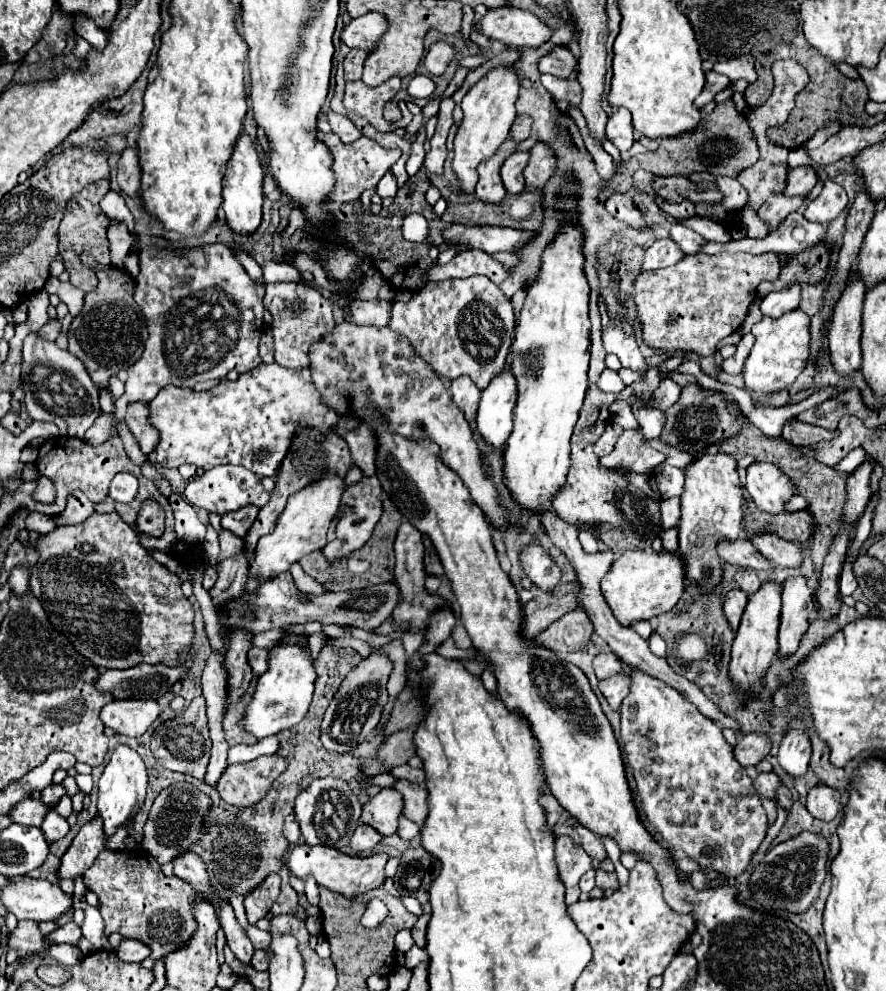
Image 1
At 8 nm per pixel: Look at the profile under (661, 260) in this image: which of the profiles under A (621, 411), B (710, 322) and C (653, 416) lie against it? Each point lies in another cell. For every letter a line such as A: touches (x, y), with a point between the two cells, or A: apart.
A: apart
B: touches (666, 266)
C: apart

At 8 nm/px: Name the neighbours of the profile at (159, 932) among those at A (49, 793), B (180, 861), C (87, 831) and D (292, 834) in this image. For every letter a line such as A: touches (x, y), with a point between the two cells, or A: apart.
A: apart
B: touches (186, 881)
C: touches (93, 861)
D: apart

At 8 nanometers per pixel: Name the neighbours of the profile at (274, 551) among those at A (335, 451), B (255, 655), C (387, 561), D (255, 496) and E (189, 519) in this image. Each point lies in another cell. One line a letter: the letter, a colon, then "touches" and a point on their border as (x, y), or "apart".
A: touches (286, 504)
B: apart
C: touches (308, 553)
D: apart
E: apart

